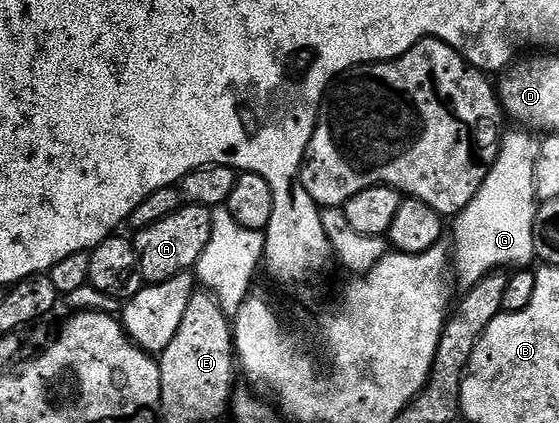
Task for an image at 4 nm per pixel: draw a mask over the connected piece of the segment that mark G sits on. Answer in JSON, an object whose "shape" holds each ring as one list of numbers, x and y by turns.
{"shape":[[514,128,514,133,504,134,501,150,479,191,471,199,471,203,461,213,456,214,457,226,452,226,451,237,457,240,451,249,451,265,455,270,455,277,465,284,465,287,477,285,488,277,490,273,500,270,501,265,517,265,513,267,529,267,535,261,535,239,533,228,539,202,537,199,537,188,535,187,535,163,539,159,541,141,534,134,520,128]]}

